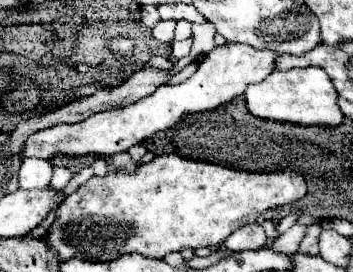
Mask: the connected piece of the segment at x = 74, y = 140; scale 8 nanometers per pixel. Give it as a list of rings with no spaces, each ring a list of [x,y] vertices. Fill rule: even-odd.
[[[246,44],[218,46],[200,62],[198,70],[178,86],[160,86],[154,94],[130,106],[92,114],[78,124],[58,124],[54,128],[46,128],[40,130],[38,134],[32,134],[30,142],[26,142],[26,150],[22,150],[22,160],[24,158],[52,160],[58,156],[80,158],[88,154],[112,156],[112,154],[126,152],[130,146],[148,140],[156,132],[170,130],[170,126],[180,122],[186,114],[212,112],[232,102],[234,98],[242,96],[246,86],[262,82],[274,70],[274,60],[276,60],[274,52],[254,50],[252,46]]]

